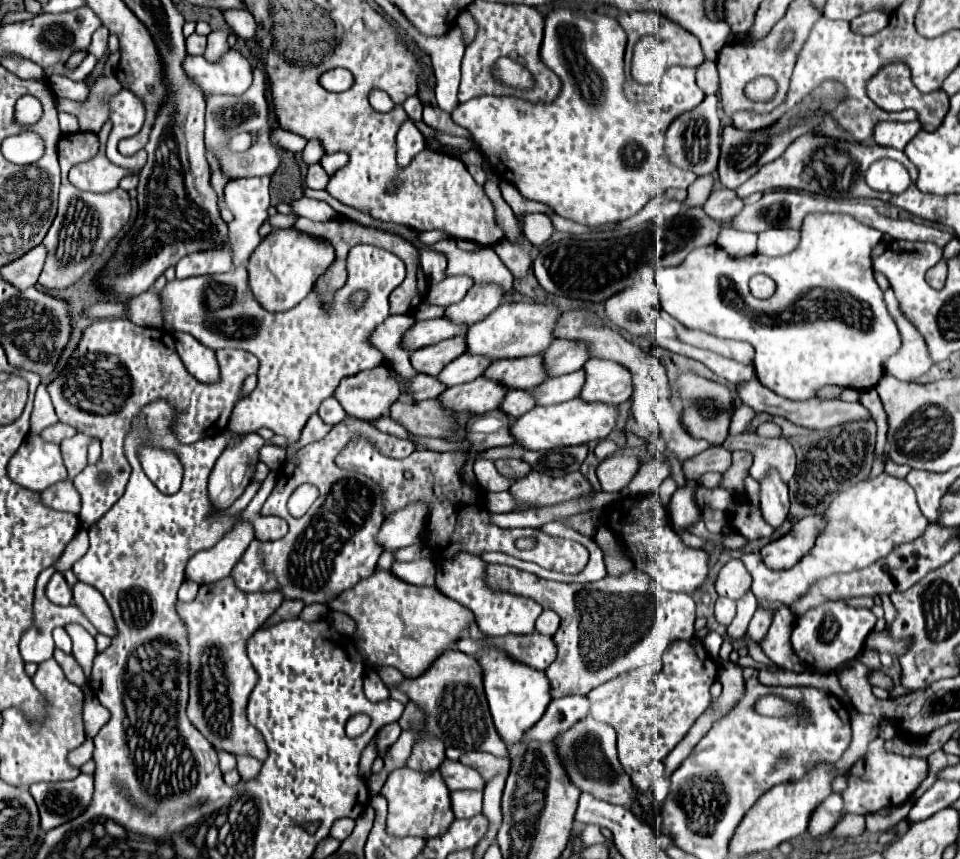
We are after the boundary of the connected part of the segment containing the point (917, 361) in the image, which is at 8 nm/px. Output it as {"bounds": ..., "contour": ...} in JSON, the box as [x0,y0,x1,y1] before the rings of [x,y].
{"bounds":[884,289,932,381],"contour":[[[890,289],[884,293],[884,301],[888,313],[894,317],[898,325],[900,339],[902,339],[900,349],[884,361],[886,373],[894,375],[900,381],[914,381],[916,377],[924,375],[932,367],[932,361],[928,361],[928,351],[924,349],[924,339],[920,337],[920,333],[916,333],[916,329],[908,323],[908,319],[902,317],[898,309],[898,301]]]}

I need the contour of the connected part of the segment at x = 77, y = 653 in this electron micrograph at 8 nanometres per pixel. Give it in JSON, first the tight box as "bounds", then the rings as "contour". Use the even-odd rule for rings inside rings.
{"bounds":[66,623,96,692],"contour":[[[70,623],[68,627],[66,627],[66,631],[68,631],[68,635],[72,637],[72,641],[74,641],[74,649],[72,649],[72,655],[76,657],[76,661],[82,665],[82,669],[84,669],[84,673],[86,675],[86,683],[82,686],[82,690],[85,692],[90,687],[90,671],[92,671],[92,661],[94,661],[94,657],[96,657],[96,641],[94,641],[94,637],[84,629],[84,627],[80,627],[80,625],[76,625],[76,623]]]}

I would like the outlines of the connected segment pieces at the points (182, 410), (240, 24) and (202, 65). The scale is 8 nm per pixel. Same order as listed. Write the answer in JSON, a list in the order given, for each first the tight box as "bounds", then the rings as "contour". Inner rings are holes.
[{"bounds":[46,317,258,527],"contour":[[[120,317],[120,319],[94,321],[90,327],[86,327],[82,331],[80,343],[74,349],[72,357],[68,359],[68,365],[60,371],[60,375],[52,383],[46,385],[46,391],[50,393],[56,415],[62,423],[72,425],[80,433],[94,435],[102,443],[100,461],[96,465],[88,465],[74,479],[74,485],[76,485],[78,493],[82,495],[80,521],[86,527],[94,525],[94,521],[98,521],[122,497],[122,493],[126,489],[126,483],[130,479],[130,463],[128,463],[126,455],[122,455],[124,439],[126,439],[126,435],[132,427],[132,421],[136,419],[136,416],[148,403],[164,399],[174,407],[174,429],[172,429],[172,433],[176,433],[176,439],[182,445],[196,443],[204,437],[220,435],[228,427],[230,413],[232,413],[234,405],[240,401],[242,383],[248,375],[258,371],[258,359],[252,353],[242,351],[242,349],[218,349],[216,357],[218,357],[222,379],[218,383],[204,385],[186,371],[182,359],[178,357],[178,353],[174,349],[174,335],[170,331],[166,331],[164,327],[140,327],[140,325],[134,325],[126,317]],[[102,473],[106,475],[104,481],[100,479]]]},{"bounds":[224,9,256,39],"contour":[[[226,9],[224,21],[230,25],[230,29],[244,39],[254,39],[256,35],[256,23],[254,17],[244,9]]]},{"bounds":[183,49,252,95],"contour":[[[230,49],[216,65],[204,61],[204,57],[187,55],[183,68],[204,93],[242,95],[252,83],[250,61],[234,49]]]}]

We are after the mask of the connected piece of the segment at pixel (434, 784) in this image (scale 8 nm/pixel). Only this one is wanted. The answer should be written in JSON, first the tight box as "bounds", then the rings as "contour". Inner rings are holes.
{"bounds":[382,769,454,837],"contour":[[[396,769],[388,775],[382,795],[388,801],[388,831],[392,835],[418,835],[418,837],[436,837],[448,829],[454,821],[450,811],[450,791],[440,777],[440,771],[420,773],[412,769]]]}

